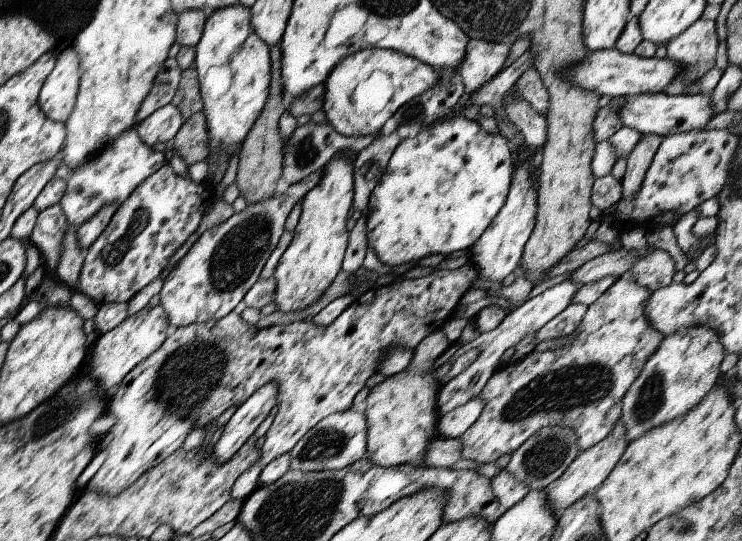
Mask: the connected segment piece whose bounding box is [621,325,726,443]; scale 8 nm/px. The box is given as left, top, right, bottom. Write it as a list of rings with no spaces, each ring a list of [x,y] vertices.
[[[704,325],[686,327],[674,334],[663,335],[659,347],[650,355],[639,377],[634,380],[623,396],[621,419],[624,421],[627,430],[628,443],[640,438],[653,428],[659,427],[668,421],[673,421],[675,418],[691,411],[722,376],[720,364],[722,364],[725,356],[720,337],[712,327],[705,327]]]

